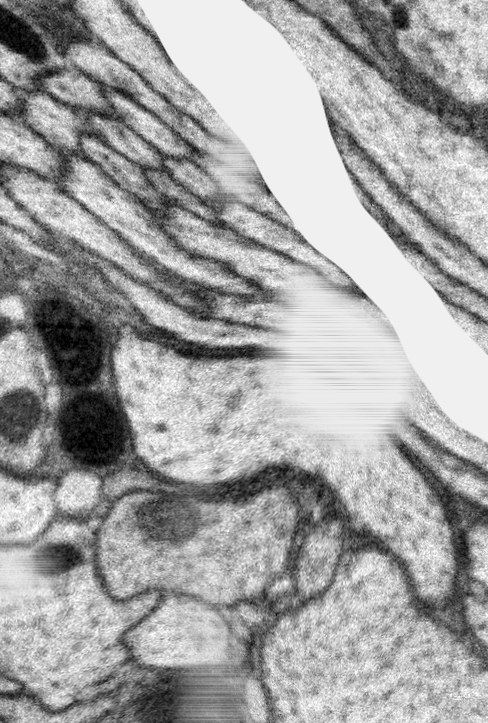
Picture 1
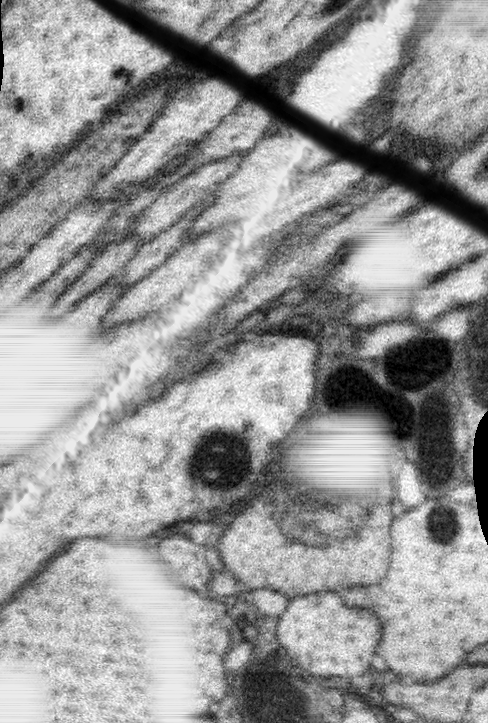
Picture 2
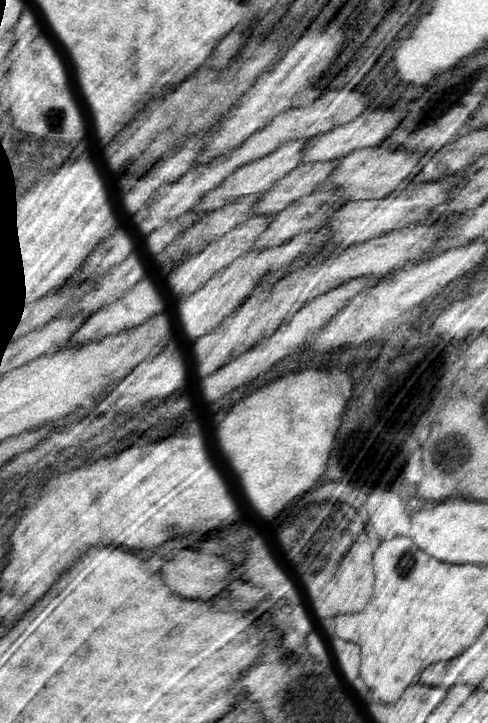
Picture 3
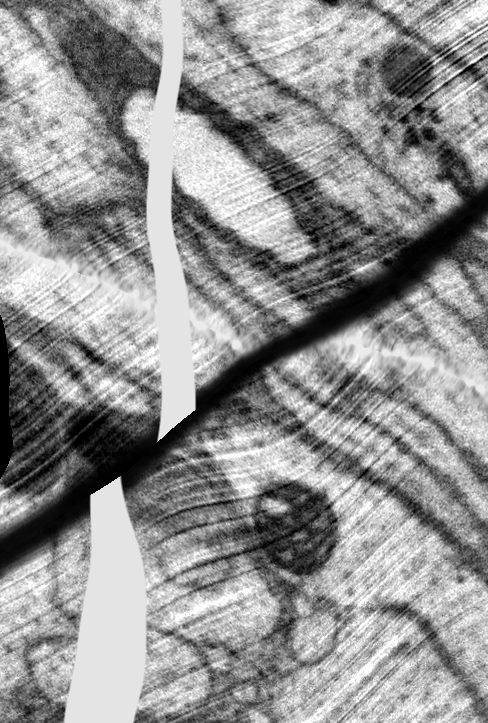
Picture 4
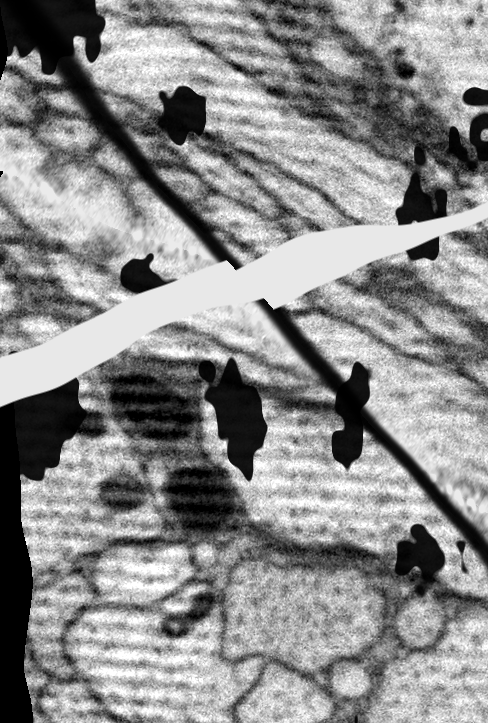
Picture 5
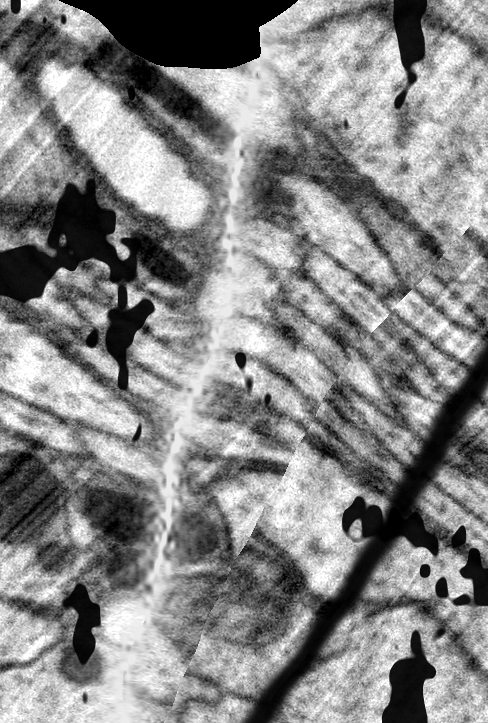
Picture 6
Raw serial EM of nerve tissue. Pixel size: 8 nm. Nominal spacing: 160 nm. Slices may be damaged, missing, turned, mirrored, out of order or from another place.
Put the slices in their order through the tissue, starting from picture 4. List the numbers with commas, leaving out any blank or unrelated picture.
4, 2, 6, 3, 1, 5

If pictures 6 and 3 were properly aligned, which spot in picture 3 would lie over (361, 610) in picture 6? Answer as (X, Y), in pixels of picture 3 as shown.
(158, 564)

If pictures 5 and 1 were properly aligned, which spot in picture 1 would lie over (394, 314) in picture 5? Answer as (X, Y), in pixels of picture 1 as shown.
(379, 207)

